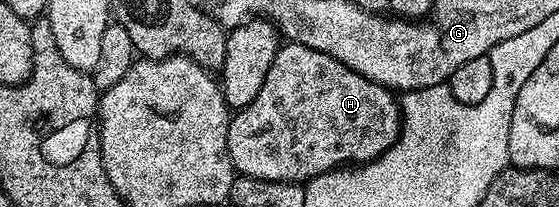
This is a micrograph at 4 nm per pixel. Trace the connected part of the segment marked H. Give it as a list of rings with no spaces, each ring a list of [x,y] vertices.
[[[286,42],[284,45],[278,46],[277,55],[271,61],[271,69],[267,69],[267,77],[263,77],[263,89],[259,89],[259,93],[255,93],[255,101],[251,101],[246,107],[240,108],[230,118],[227,149],[229,150],[229,160],[233,162],[234,172],[249,175],[252,179],[304,184],[316,175],[321,175],[324,171],[335,171],[342,165],[360,165],[370,163],[372,159],[378,159],[384,151],[391,149],[391,145],[397,142],[397,137],[400,134],[401,105],[398,96],[388,87],[355,73],[347,65],[343,65],[343,61],[335,61],[335,57],[331,57],[327,53],[307,49],[307,45]]]

